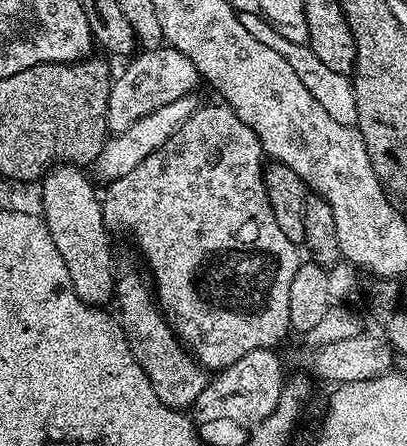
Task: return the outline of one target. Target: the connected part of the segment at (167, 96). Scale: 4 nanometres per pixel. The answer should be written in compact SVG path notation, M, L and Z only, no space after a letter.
M167 45L154 47L143 53L145 55L137 54L131 60L133 63L112 80L108 102L109 132L130 129L130 125L146 117L146 113L154 113L154 109L162 109L162 105L170 105L170 101L178 101L195 92L198 76L190 57L178 53L178 49Z

